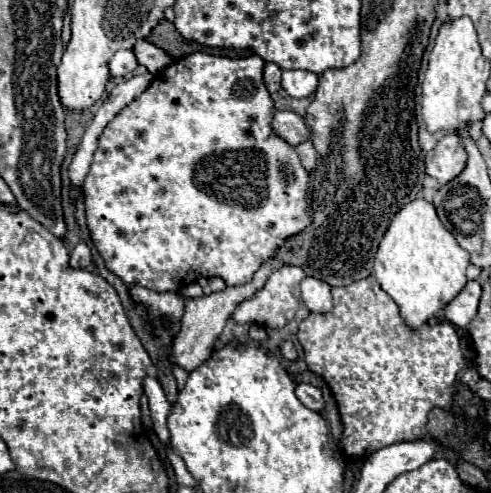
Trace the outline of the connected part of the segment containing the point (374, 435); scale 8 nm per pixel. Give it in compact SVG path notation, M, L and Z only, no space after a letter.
M374 276L352 282L344 288L332 288L332 298L334 308L324 314L310 312L308 318L300 322L296 336L304 348L310 372L318 374L336 398L344 424L340 448L350 456L366 456L382 446L390 446L392 442L424 436L428 412L432 408L450 408L456 378L464 368L464 356L454 326L438 322L410 330Z

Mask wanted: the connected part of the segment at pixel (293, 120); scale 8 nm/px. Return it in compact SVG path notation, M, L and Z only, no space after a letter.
M288 110L276 112L272 126L274 126L274 132L292 146L302 144L302 142L310 140L310 136L312 136L306 120L302 116L298 116L296 112L288 112Z

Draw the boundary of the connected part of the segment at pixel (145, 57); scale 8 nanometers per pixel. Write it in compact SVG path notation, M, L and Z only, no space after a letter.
M138 40L132 50L134 50L134 56L136 56L138 64L146 66L148 72L152 72L152 74L156 74L158 70L166 68L172 62L172 58L164 50L160 50L158 46L150 44L148 40Z

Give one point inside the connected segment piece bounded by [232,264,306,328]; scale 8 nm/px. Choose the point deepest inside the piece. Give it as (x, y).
(275, 305)

